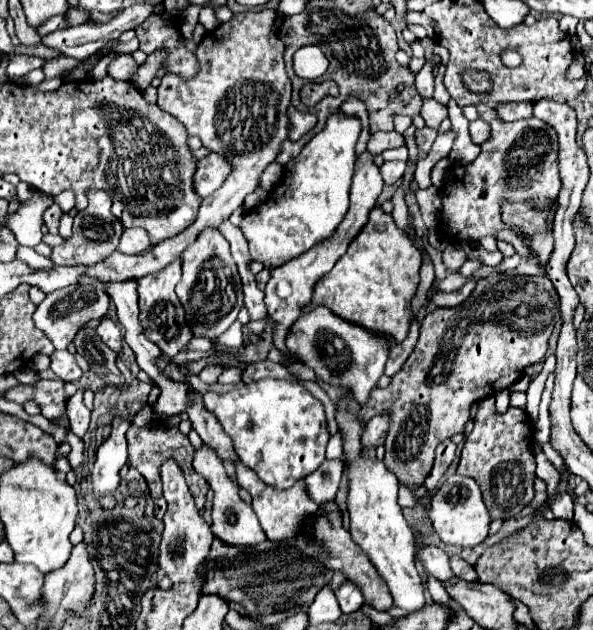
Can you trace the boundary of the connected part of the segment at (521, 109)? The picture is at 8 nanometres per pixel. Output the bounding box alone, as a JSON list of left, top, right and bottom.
[495,102,533,122]

